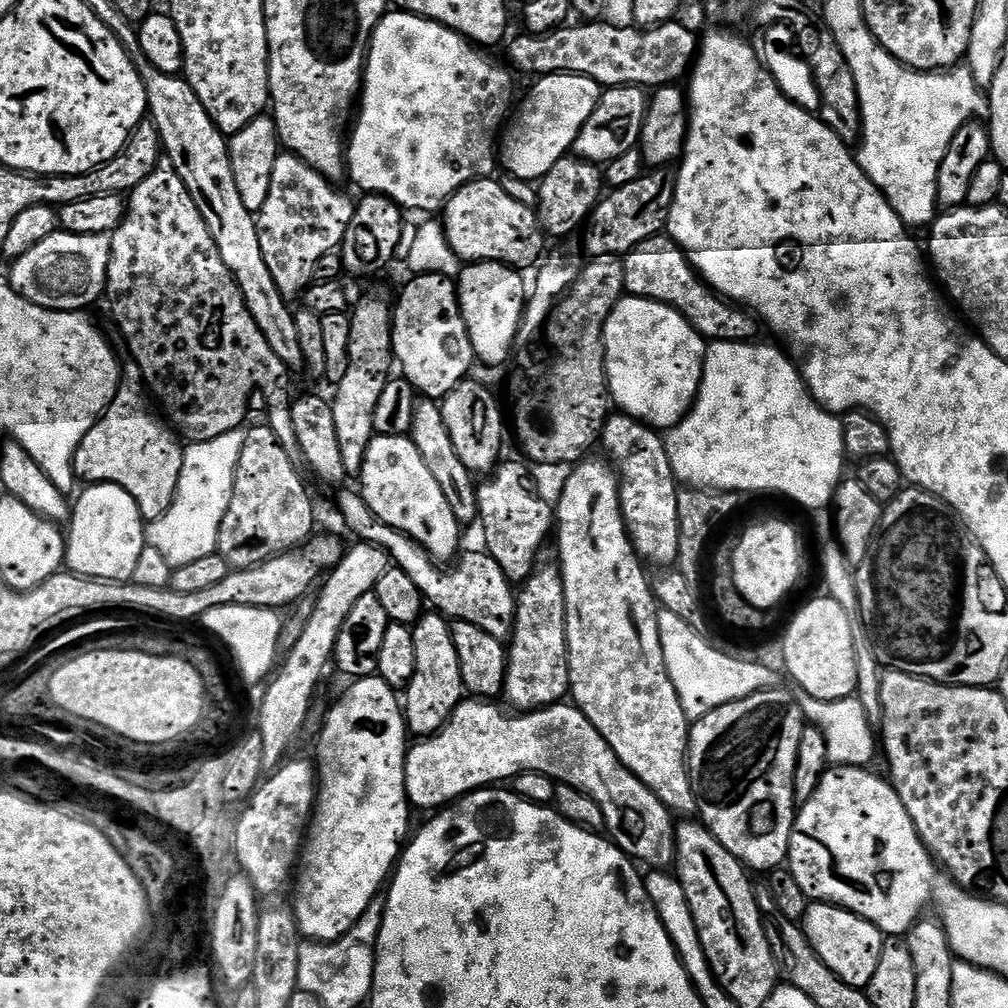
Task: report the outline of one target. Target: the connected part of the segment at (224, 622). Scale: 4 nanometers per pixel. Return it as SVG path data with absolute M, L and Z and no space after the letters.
M214 606L214 610L210 610L202 618L205 630L213 632L232 651L232 656L249 685L265 681L277 667L276 647L281 623L279 611L254 606Z

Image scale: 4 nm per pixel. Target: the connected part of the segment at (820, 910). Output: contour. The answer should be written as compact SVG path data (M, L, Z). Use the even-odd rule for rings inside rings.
M812 902L807 905L802 919L802 927L810 946L850 986L867 989L870 978L874 978L874 969L878 966L878 957L882 954L885 935L868 920L847 912L837 904Z

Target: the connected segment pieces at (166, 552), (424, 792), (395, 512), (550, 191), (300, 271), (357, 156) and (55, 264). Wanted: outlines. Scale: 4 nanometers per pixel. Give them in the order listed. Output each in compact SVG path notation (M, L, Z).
M243 427L230 430L206 442L189 443L184 448L182 474L170 510L162 518L151 521L146 528L147 547L158 550L175 570L216 551L218 530L234 490L234 474L244 445Z
M465 698L454 709L452 717L436 733L417 739L409 747L404 769L408 803L413 809L440 810L464 799L479 788L511 782L521 772L537 772L546 774L557 784L574 786L574 790L598 802L607 835L612 843L633 861L645 860L649 864L647 867L652 870L667 869L675 861L676 824L673 813L669 812L666 805L621 762L618 754L614 754L614 750L606 742L606 738L602 738L602 734L594 730L586 714L582 714L579 708L568 702L550 704L536 712L519 714L504 708L499 708L496 702L488 698Z
M373 436L362 462L358 483L358 491L366 506L370 506L383 524L394 526L394 530L418 542L437 562L457 559L461 551L461 522L454 510L450 510L442 486L438 486L426 462L422 462L422 454L418 454L418 446L414 446L412 439L408 436Z
M575 155L563 156L538 182L536 190L536 217L549 237L579 233L588 223L588 217L605 195L606 185L601 165L581 160Z
M281 154L274 162L274 174L270 178L270 194L260 212L255 213L258 226L258 242L262 246L262 258L266 258L266 266L274 278L274 286L284 299L292 302L294 298L303 297L314 282L314 266L318 266L318 258L337 251L344 240L346 226L350 226L353 197L343 196L333 181L327 180L314 166L310 166L301 156Z
M392 10L378 22L378 26L372 32L372 42L364 62L364 83L358 93L356 125L352 128L352 136L350 132L346 140L346 176L349 181L352 179L361 188L359 190L361 193L385 196L404 210L413 208L416 212L436 214L464 184L477 178L491 177L495 173L492 171L498 168L498 137L501 135L502 125L509 115L508 107L512 104L513 73L503 63L501 63L502 65L495 64L490 57L483 56L480 52L483 51L477 45L465 40L453 28L447 28L445 24L439 24L433 20L427 20L425 16L416 16L412 12Z
M57 230L11 265L12 289L51 312L84 312L108 287L111 235L74 234Z

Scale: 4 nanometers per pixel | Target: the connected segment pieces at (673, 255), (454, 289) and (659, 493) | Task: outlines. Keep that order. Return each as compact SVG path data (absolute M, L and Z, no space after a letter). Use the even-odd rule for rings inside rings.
M661 234L646 238L646 242L631 248L623 261L624 291L629 297L669 304L684 315L692 323L696 333L708 342L721 340L743 344L757 339L757 317L751 311L725 300L720 293L713 292L700 279L696 269L688 261L687 254L675 244L671 236Z
M419 274L413 275L411 277L412 281L401 290L400 296L398 292L398 299L394 304L394 315L392 317L392 354L395 363L398 368L401 368L403 379L407 380L413 388L416 389L417 393L424 398L443 398L448 396L459 386L459 384L464 381L464 379L469 375L468 372L474 365L474 357L472 354L472 347L470 346L470 334L466 330L466 322L462 318L462 310L460 309L460 294L458 291L458 284L453 277L450 276L439 276L438 274L426 274L421 276Z
M623 414L609 415L604 423L602 433L602 448L608 451L607 459L614 465L618 473L620 485L620 513L624 515L624 526L628 529L628 537L632 540L637 556L649 565L660 564L661 569L668 570L679 561L678 550L678 481L670 466L670 458L666 454L664 436L657 429L649 428L643 420L635 420L632 416Z

